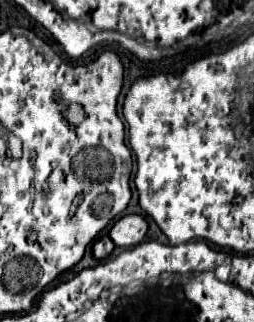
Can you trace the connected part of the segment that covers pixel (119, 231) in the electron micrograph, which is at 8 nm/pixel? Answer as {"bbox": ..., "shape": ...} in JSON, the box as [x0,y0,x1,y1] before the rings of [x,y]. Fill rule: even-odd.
{"bbox":[109,214,147,248],"shape":[[[125,214],[123,218],[119,218],[111,230],[109,230],[109,236],[111,240],[115,242],[115,246],[121,246],[121,248],[127,248],[127,246],[135,246],[139,244],[145,234],[147,234],[147,222],[143,216],[139,214]]]}

